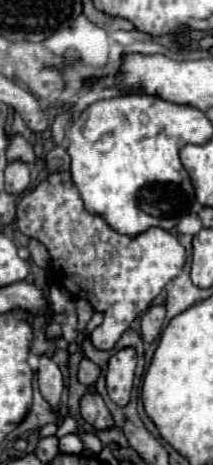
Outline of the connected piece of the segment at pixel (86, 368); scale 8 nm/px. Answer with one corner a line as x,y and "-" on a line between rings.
84,357
78,367
78,381
84,385
92,385
98,379
98,375
100,375
100,367

